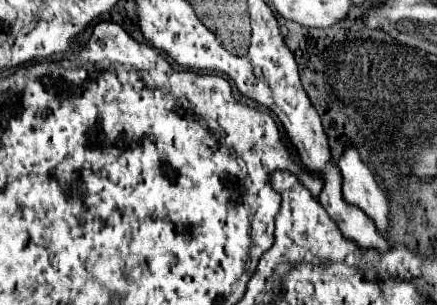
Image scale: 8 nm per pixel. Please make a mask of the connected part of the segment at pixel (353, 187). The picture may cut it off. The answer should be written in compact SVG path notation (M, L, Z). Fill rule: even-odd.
M352 143L344 145L344 155L338 159L338 167L342 171L342 195L348 203L358 205L366 211L382 235L388 229L388 201L382 189L376 185L372 171L360 159L360 153Z

